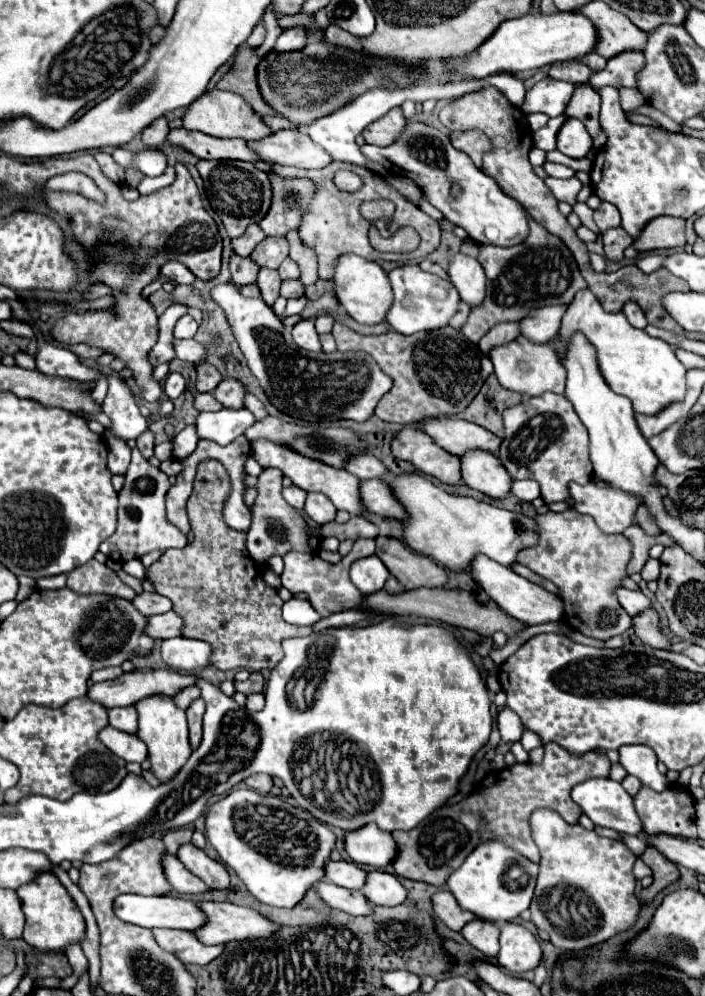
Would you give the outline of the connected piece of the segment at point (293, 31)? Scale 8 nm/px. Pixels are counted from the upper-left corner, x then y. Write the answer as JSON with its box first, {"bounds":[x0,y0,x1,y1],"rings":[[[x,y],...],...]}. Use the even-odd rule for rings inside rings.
{"bounds":[273,28,305,52],"rings":[[[289,28],[283,30],[283,34],[277,38],[273,50],[275,52],[295,52],[305,46],[305,30],[301,28]]]}

